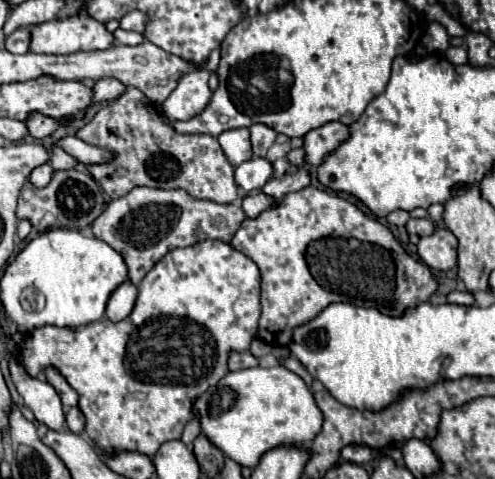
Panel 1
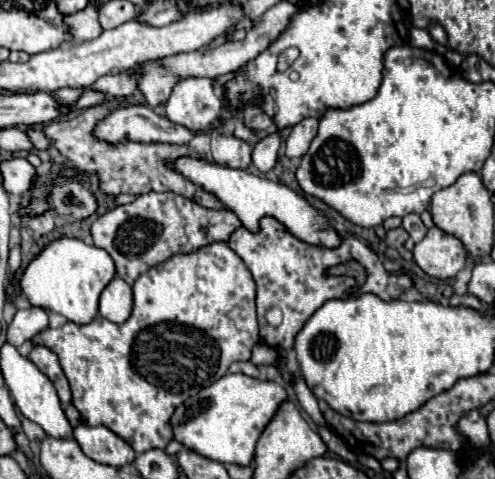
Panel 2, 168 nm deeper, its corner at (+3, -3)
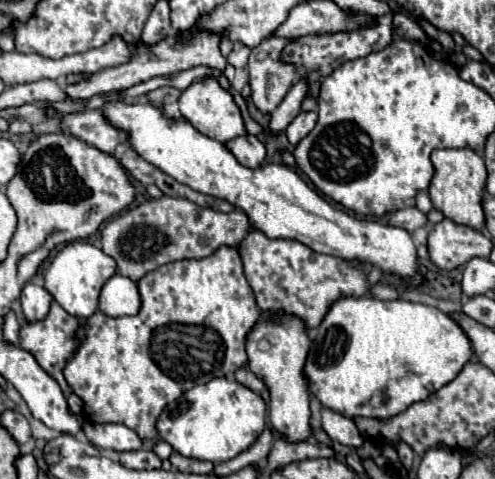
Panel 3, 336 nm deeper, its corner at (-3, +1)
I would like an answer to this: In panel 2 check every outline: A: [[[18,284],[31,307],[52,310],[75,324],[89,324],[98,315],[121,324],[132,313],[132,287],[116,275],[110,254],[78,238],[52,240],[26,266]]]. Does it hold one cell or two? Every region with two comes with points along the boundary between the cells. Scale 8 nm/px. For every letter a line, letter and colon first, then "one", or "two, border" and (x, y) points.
A: two, border (116, 276), (101, 291), (98, 298), (99, 314)

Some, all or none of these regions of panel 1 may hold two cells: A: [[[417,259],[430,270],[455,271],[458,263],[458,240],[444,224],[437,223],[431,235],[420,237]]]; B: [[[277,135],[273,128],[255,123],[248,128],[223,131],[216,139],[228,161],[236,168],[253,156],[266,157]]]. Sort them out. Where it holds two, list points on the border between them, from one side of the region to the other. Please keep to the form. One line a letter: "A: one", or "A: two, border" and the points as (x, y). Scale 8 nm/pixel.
A: one
B: two, border (248, 128), (251, 152), (254, 155)

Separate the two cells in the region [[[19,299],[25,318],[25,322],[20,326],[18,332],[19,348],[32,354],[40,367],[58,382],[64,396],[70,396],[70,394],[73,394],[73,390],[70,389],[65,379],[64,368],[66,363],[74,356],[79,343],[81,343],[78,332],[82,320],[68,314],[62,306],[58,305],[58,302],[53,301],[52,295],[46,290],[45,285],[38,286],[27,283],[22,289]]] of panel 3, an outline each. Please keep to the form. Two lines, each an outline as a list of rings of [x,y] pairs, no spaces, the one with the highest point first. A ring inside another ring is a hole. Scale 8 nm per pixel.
[[[27,283],[20,295],[23,316],[27,322],[42,320],[50,310],[52,295],[44,286]]]
[[[52,301],[48,314],[42,320],[35,322],[25,321],[20,326],[18,332],[19,348],[26,350],[26,352],[34,356],[40,367],[58,382],[65,397],[73,394],[73,390],[70,389],[65,379],[64,368],[66,367],[66,363],[74,356],[75,350],[79,347],[79,343],[81,343],[81,339],[78,337],[81,321],[76,316],[68,314],[62,306],[58,305],[58,302]]]

